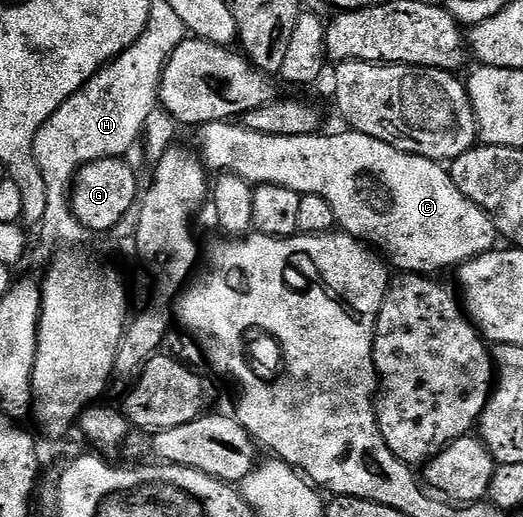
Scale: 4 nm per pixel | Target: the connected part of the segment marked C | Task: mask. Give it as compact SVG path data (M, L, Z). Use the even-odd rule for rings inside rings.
M234 121L207 123L197 135L200 158L211 172L238 175L253 185L280 185L298 195L324 197L332 205L335 224L345 234L381 253L391 264L394 262L399 272L438 273L434 271L445 267L457 269L470 259L495 250L494 242L499 242L499 233L488 213L456 189L449 170L441 162L409 155L384 141L376 141L376 137L349 129L342 129L339 135L272 137L268 133L252 133L252 129Z

